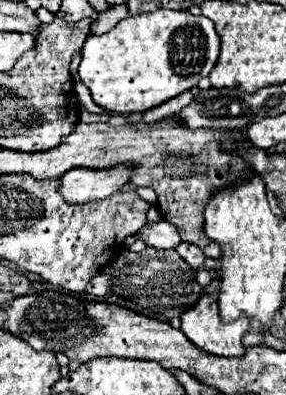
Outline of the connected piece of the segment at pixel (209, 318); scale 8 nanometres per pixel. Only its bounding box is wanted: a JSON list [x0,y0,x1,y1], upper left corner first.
[181,295,249,357]

